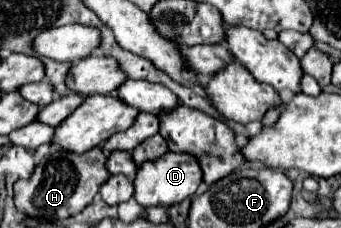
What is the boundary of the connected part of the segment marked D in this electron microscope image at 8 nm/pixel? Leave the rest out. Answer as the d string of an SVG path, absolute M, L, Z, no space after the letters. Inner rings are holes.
M168 152L166 156L160 156L158 160L150 160L150 162L146 160L146 164L138 166L138 172L134 178L134 200L144 208L172 206L192 196L196 188L200 186L200 182L202 182L202 172L194 156Z

